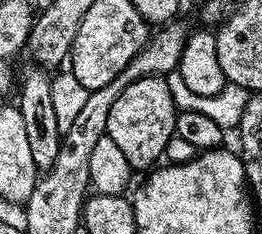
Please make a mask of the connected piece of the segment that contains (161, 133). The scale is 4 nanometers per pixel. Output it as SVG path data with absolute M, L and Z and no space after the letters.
M155 75L141 76L124 88L119 98L115 98L111 114L107 114L105 135L111 138L111 142L117 143L130 169L149 170L158 163L157 159L160 161L164 157L167 142L175 134L173 127L178 111L173 105L168 79Z

